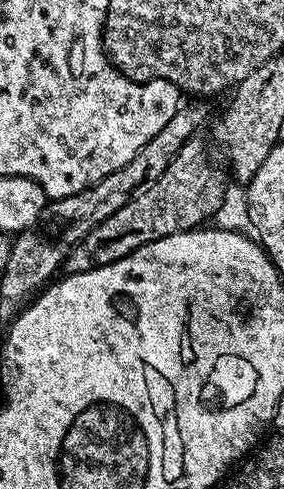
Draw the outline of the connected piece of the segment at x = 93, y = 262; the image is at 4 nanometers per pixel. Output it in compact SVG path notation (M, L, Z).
M198 136L188 139L172 164L164 168L164 176L143 186L132 196L132 200L128 200L128 204L124 204L124 208L120 208L120 212L112 212L112 216L95 221L91 225L94 227L87 232L86 239L71 254L69 251L65 255L65 273L79 274L82 270L112 264L136 248L152 244L152 240L160 240L164 236L209 223L206 221L221 208L222 201L226 198L228 174L221 165L218 167L210 159L210 154L200 139Z

